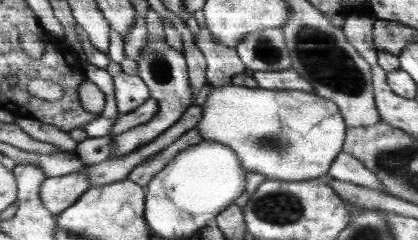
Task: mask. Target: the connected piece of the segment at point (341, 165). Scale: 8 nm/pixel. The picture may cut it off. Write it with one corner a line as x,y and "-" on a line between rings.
341,152
336,161
332,163
328,174
329,177
342,180
343,182
352,182
359,186
387,191
383,183
379,180
379,176
377,176
375,172
368,170
368,168
365,167
359,159
354,158
352,154

